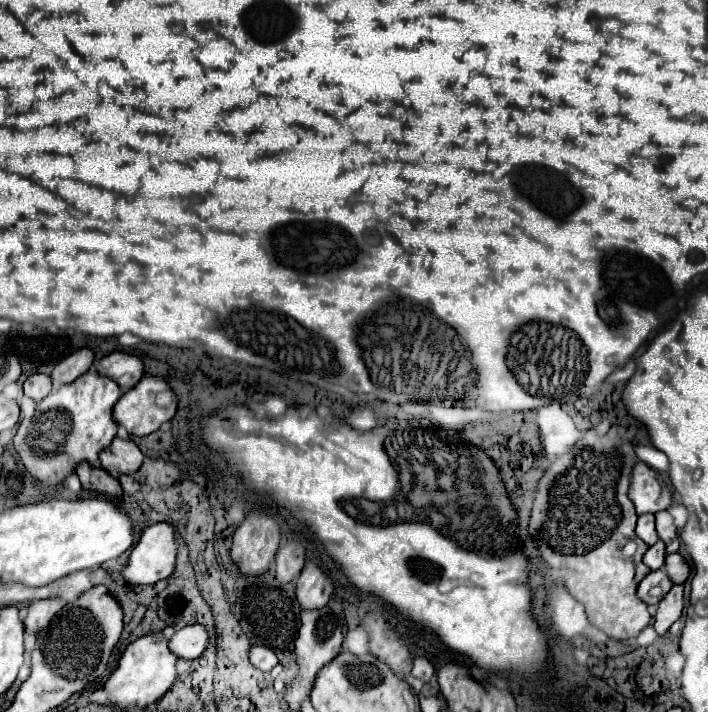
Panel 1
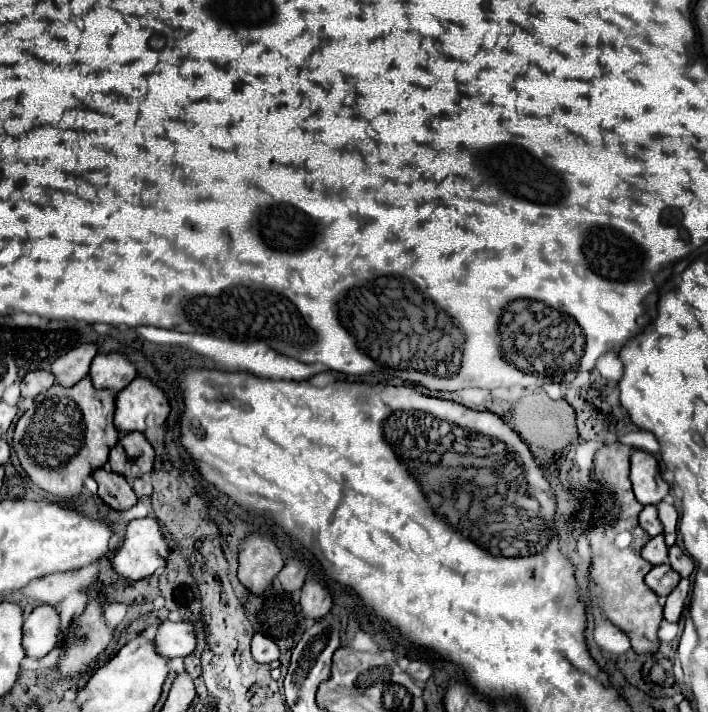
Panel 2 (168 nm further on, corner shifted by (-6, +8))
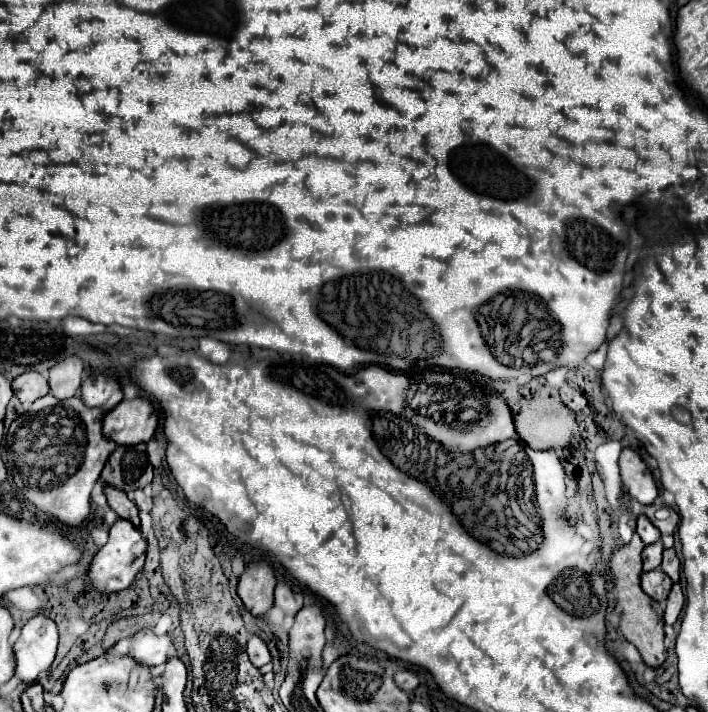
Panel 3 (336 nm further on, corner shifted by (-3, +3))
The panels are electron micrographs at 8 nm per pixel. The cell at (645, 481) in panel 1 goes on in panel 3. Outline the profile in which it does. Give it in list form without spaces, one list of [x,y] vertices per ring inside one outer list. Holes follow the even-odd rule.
[[[625,447],[621,451],[621,457],[619,457],[619,467],[621,467],[623,485],[629,489],[629,493],[639,503],[651,505],[657,499],[659,491],[657,491],[657,485],[655,485],[651,471],[647,469],[647,465],[639,457],[639,453],[633,451],[631,447]]]

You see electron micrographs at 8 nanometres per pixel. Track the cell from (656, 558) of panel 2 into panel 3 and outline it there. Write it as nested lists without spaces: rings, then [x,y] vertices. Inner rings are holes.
[[[657,541],[653,545],[647,545],[643,551],[641,551],[641,557],[643,557],[643,569],[645,571],[653,571],[661,565],[661,553],[663,553],[663,543]]]

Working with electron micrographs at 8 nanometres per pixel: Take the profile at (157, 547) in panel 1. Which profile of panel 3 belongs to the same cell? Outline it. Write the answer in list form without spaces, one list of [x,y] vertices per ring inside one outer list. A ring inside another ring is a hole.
[[[117,519],[113,525],[111,525],[111,531],[109,531],[109,541],[105,547],[101,547],[97,551],[97,555],[93,557],[91,561],[91,567],[89,567],[89,579],[91,579],[91,585],[95,591],[99,593],[117,593],[117,591],[123,591],[127,589],[135,575],[143,569],[145,565],[145,549],[147,549],[147,541],[145,537],[141,535],[139,529],[133,527],[131,521],[127,519]]]

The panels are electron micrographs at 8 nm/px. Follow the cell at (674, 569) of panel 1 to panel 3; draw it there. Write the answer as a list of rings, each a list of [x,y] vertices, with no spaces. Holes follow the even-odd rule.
[[[665,549],[663,551],[663,563],[661,563],[661,569],[677,583],[679,581],[679,573],[681,573],[681,563],[675,555],[675,549]]]

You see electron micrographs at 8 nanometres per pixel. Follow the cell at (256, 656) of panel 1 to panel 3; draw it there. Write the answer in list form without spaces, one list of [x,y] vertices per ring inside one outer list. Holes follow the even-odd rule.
[[[253,635],[247,641],[247,655],[249,655],[249,659],[251,659],[251,663],[255,667],[261,667],[261,665],[265,665],[265,663],[271,661],[271,655],[269,655],[269,649],[267,649],[265,641],[259,639],[257,635]]]

